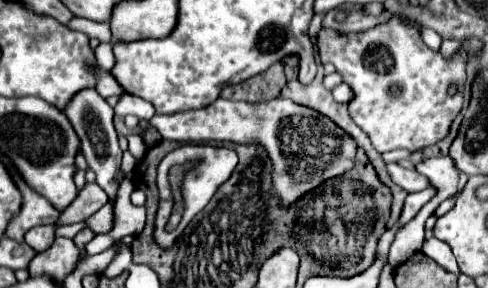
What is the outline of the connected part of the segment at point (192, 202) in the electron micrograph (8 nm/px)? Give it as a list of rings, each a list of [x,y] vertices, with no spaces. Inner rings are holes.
[[[180,147],[172,153],[168,153],[158,167],[172,167],[172,165],[184,165],[184,163],[192,163],[194,167],[188,169],[184,173],[182,179],[182,199],[184,199],[184,211],[182,211],[182,221],[174,229],[168,232],[163,228],[160,229],[159,223],[155,219],[154,241],[160,249],[170,249],[172,243],[176,241],[176,237],[186,229],[186,225],[196,217],[196,213],[200,213],[208,205],[218,187],[228,179],[232,167],[238,165],[238,155],[234,149],[220,149],[220,147],[206,147],[206,149],[192,149],[192,147]]]

